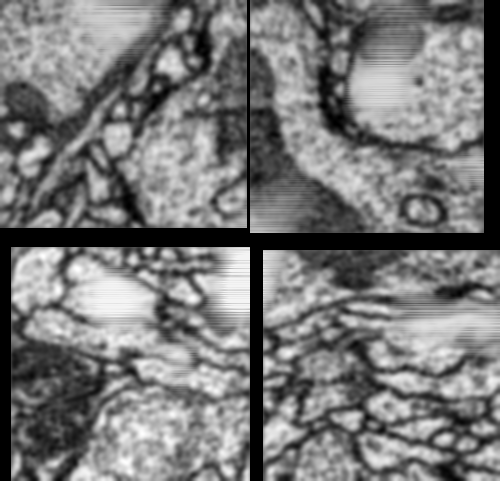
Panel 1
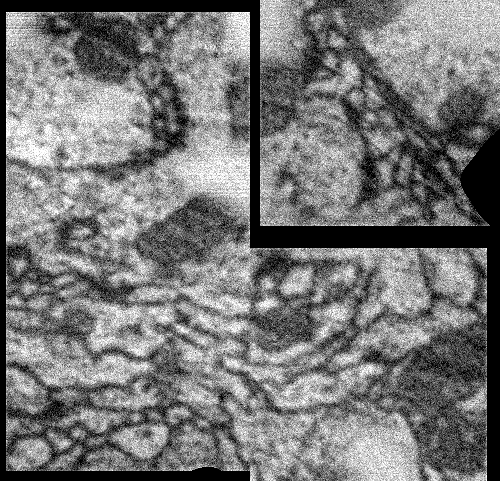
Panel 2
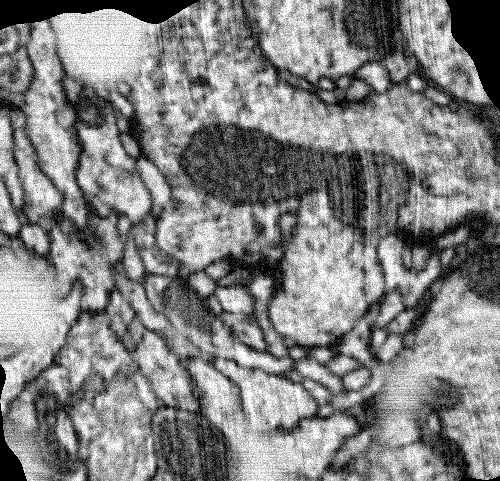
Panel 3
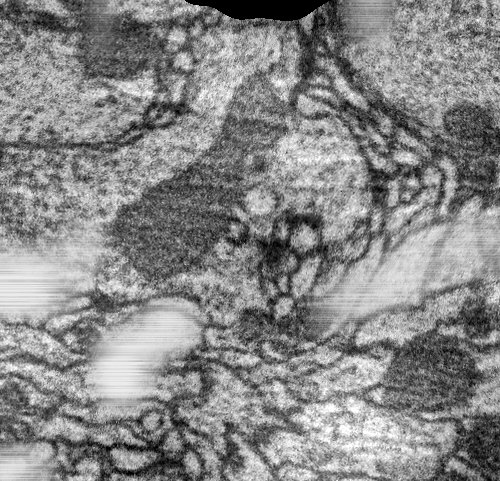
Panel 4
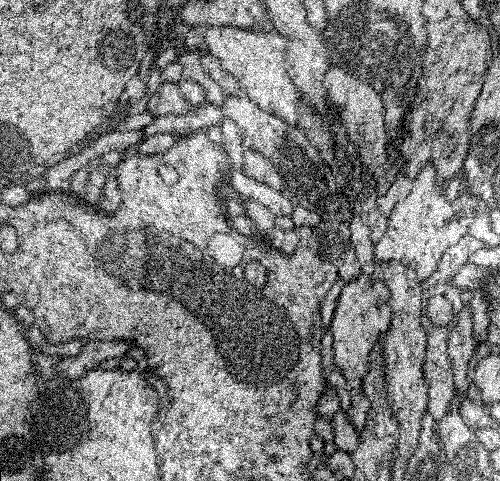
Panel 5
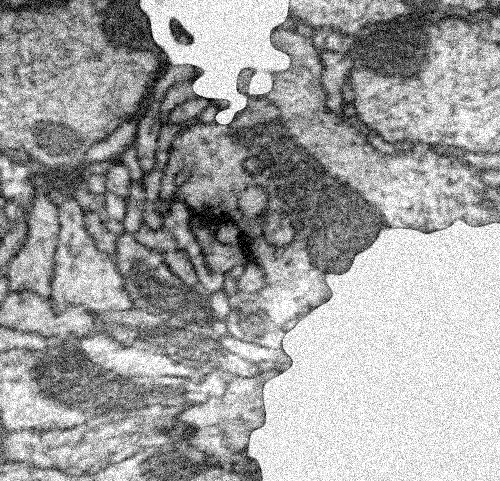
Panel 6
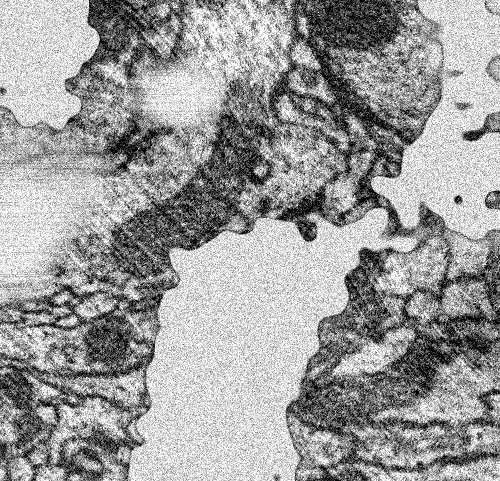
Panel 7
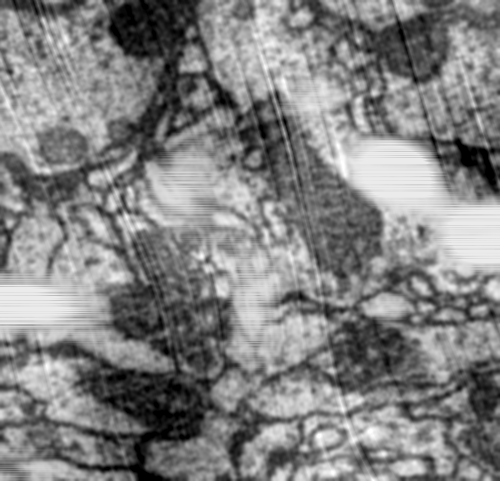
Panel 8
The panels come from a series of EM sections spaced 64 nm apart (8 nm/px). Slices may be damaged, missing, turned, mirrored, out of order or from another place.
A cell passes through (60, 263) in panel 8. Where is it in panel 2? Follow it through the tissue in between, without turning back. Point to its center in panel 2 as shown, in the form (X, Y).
(400, 285)

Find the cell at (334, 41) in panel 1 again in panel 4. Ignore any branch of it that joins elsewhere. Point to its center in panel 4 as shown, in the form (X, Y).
(176, 40)

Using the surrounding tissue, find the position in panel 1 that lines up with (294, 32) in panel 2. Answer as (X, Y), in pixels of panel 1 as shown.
(225, 18)

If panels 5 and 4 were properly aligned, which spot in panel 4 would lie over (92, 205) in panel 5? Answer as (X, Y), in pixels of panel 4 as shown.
(298, 90)

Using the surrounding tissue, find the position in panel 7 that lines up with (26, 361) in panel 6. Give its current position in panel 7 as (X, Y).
(460, 346)

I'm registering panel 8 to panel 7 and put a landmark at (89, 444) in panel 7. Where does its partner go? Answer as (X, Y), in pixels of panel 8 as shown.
(404, 454)

